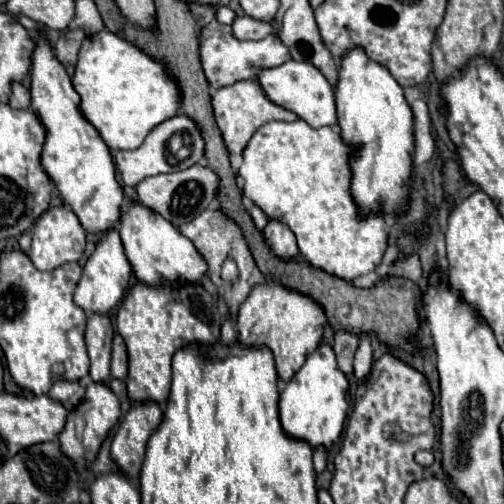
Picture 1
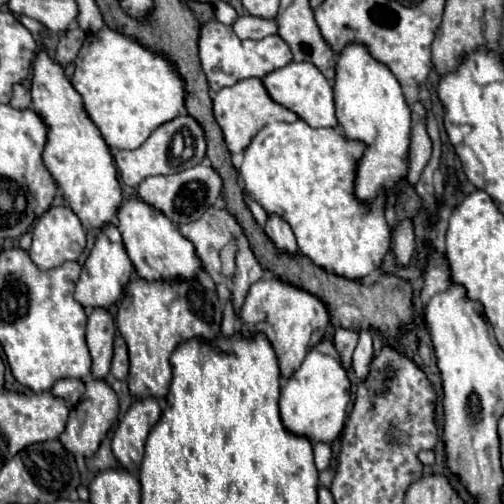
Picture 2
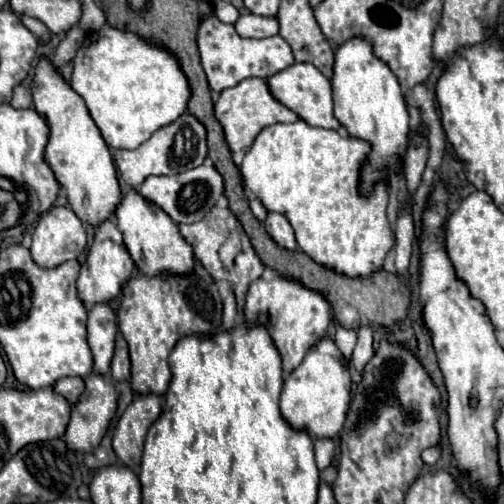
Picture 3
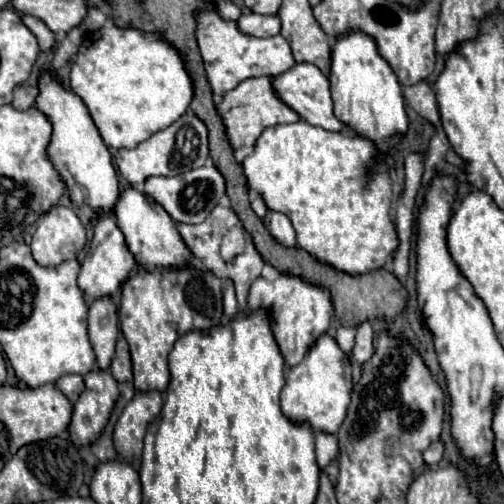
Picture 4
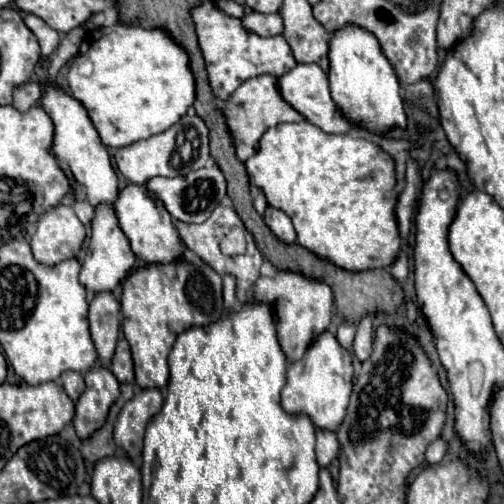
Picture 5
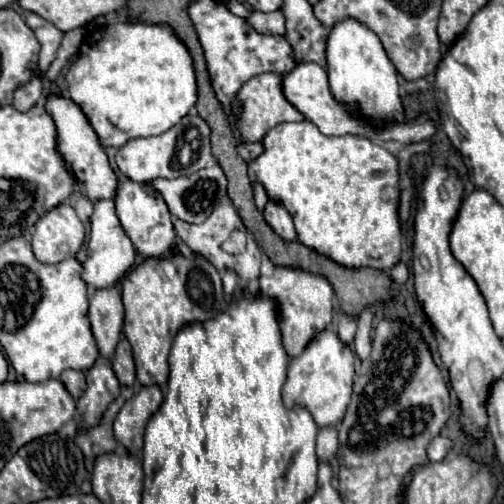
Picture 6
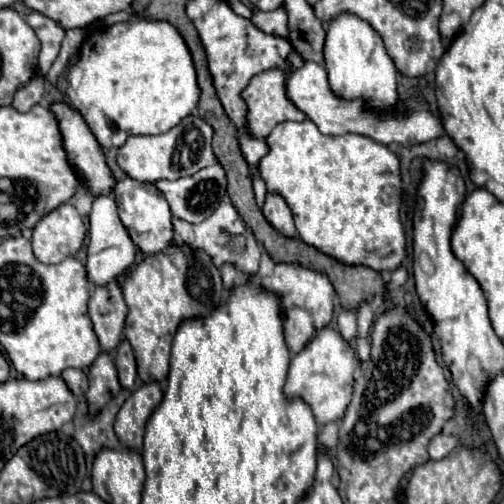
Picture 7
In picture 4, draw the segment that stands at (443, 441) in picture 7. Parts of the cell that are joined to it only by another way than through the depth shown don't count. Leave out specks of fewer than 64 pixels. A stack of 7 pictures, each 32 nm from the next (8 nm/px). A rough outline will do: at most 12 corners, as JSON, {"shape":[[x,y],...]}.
{"shape":[[434,442],[424,452],[428,466],[438,464],[444,454],[444,444]]}

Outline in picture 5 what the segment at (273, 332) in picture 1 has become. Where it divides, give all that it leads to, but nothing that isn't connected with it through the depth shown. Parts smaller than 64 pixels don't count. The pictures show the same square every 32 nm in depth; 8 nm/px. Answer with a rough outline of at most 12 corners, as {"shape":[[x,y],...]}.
{"shape":[[292,270],[252,296],[276,310],[288,362],[332,320],[330,286]]}

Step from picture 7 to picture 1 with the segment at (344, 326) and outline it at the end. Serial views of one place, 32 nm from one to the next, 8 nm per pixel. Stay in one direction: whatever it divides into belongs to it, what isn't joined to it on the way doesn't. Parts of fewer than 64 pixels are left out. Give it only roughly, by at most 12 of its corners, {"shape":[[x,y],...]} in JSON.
{"shape":[[338,330],[334,352],[344,374],[352,374],[358,334]]}

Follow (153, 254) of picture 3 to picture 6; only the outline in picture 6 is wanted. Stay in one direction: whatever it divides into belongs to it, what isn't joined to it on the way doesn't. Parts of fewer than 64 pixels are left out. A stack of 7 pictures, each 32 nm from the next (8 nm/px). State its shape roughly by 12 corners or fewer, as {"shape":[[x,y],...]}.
{"shape":[[126,180],[114,202],[140,256],[176,244],[168,206],[152,186]]}

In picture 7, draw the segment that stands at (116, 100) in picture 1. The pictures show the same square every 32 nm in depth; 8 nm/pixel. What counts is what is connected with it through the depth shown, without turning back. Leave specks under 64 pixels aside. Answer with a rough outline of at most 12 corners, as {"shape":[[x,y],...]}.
{"shape":[[166,20],[92,32],[68,100],[102,150],[200,100]]}

